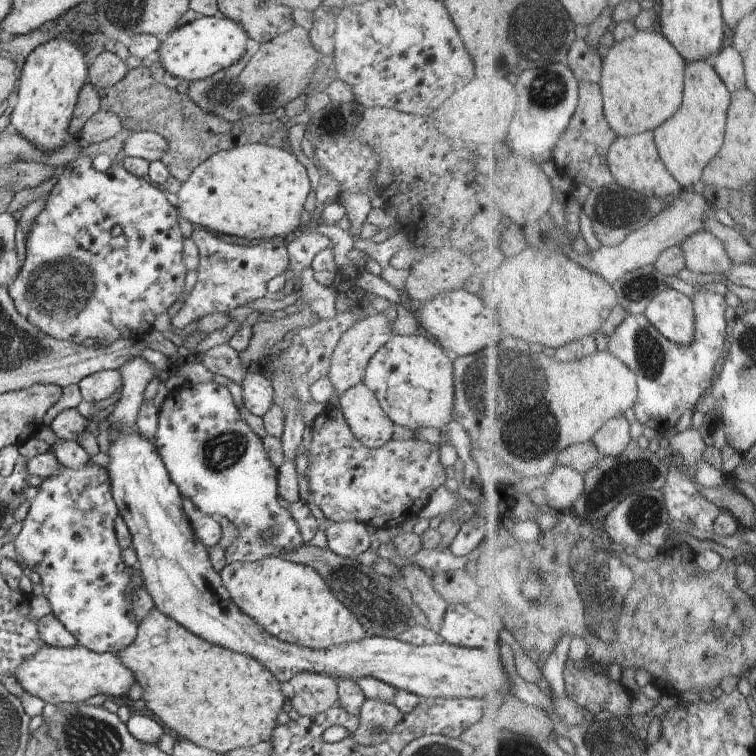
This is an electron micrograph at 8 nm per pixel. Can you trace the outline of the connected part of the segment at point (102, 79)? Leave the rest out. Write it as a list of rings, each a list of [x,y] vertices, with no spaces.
[[[104,51],[89,68],[90,83],[98,89],[116,85],[129,70],[126,61],[112,52]]]

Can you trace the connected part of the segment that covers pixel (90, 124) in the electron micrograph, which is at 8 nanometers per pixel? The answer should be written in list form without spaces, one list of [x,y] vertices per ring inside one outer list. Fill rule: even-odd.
[[[101,109],[84,124],[79,139],[86,145],[108,141],[123,128],[122,120],[114,112]]]

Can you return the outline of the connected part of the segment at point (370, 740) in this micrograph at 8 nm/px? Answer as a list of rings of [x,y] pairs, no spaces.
[[[366,699],[359,713],[360,723],[354,738],[365,746],[384,743],[402,718],[393,703]]]

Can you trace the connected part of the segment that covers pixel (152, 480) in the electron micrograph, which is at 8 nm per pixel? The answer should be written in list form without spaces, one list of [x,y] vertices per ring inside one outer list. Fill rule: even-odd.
[[[137,431],[136,433],[121,434],[118,440],[110,442],[107,454],[110,457],[107,472],[111,494],[118,508],[119,516],[124,520],[131,533],[133,547],[138,554],[137,568],[140,570],[142,584],[155,603],[155,608],[186,628],[186,631],[192,635],[227,650],[253,657],[279,683],[290,682],[294,676],[302,672],[314,672],[326,674],[334,680],[373,677],[386,682],[396,690],[401,689],[420,698],[503,699],[512,694],[515,680],[503,660],[501,649],[476,649],[475,647],[452,645],[443,640],[434,645],[415,646],[401,642],[396,637],[370,635],[351,644],[315,650],[274,639],[250,616],[242,613],[232,603],[227,589],[222,585],[220,573],[216,573],[212,567],[208,551],[193,534],[192,521],[183,510],[182,495],[173,484],[156,446],[150,440],[140,436]]]

